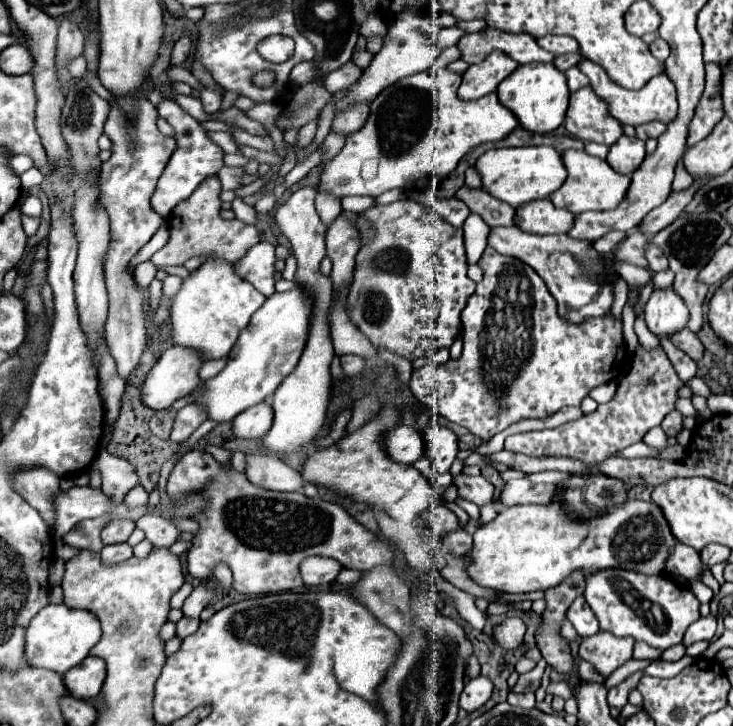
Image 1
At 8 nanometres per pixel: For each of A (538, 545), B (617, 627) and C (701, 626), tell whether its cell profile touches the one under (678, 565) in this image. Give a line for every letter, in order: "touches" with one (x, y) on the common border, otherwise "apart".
A: touches (668, 557)
B: touches (675, 577)
C: apart

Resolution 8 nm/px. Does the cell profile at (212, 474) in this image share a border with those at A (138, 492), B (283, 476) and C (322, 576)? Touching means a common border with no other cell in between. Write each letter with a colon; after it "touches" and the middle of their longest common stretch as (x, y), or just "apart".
A: apart
B: touches (267, 488)
C: touches (324, 556)

